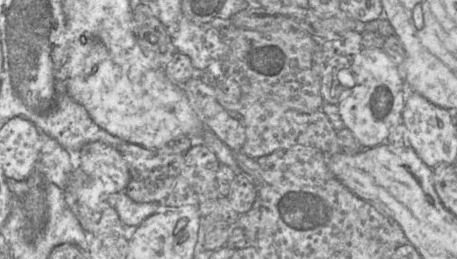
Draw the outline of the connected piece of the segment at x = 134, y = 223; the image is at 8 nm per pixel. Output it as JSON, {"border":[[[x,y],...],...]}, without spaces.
{"border":[[[122,191],[117,195],[114,208],[116,209],[121,222],[129,230],[129,239],[130,232],[134,231],[134,229],[138,227],[146,218],[168,209],[168,207],[163,205],[163,202],[135,202],[127,196],[125,191]]]}

